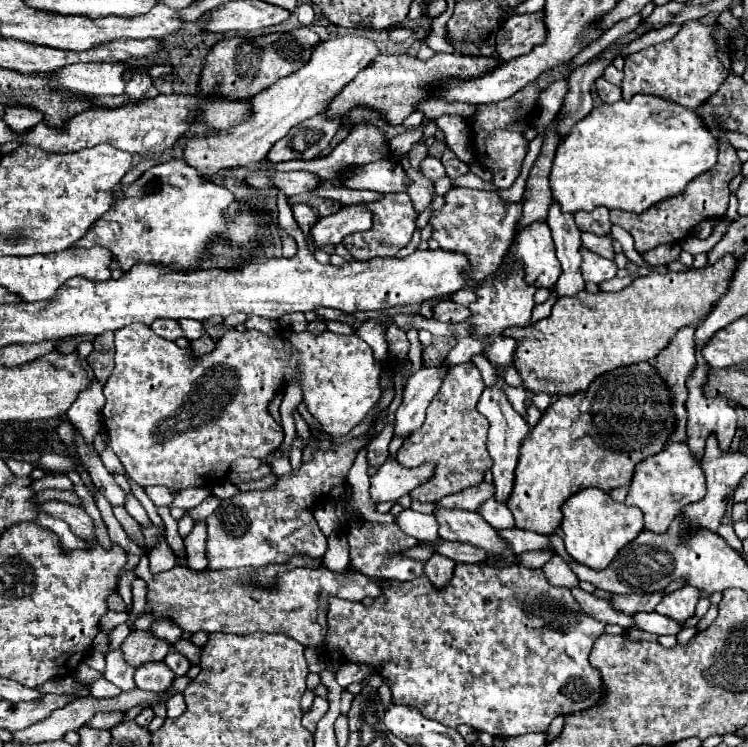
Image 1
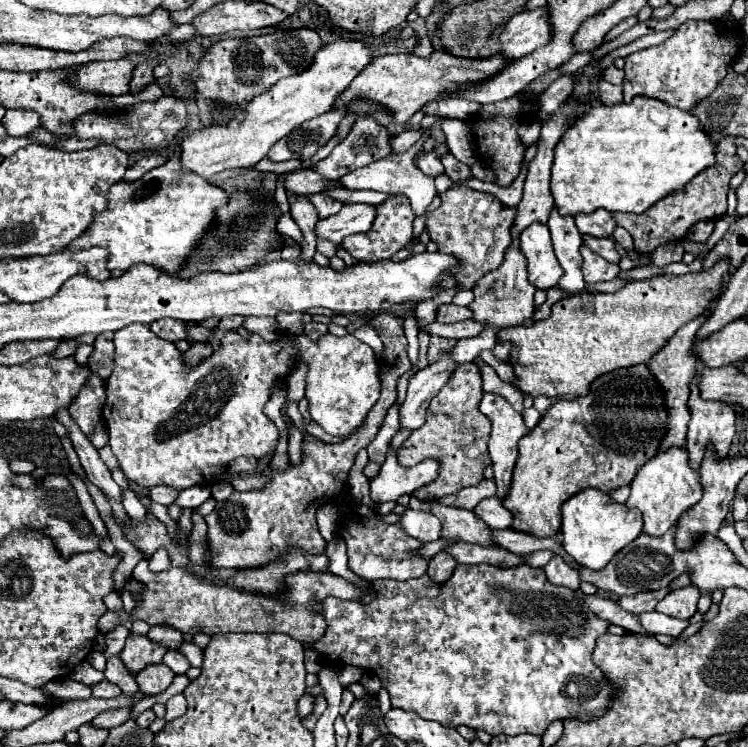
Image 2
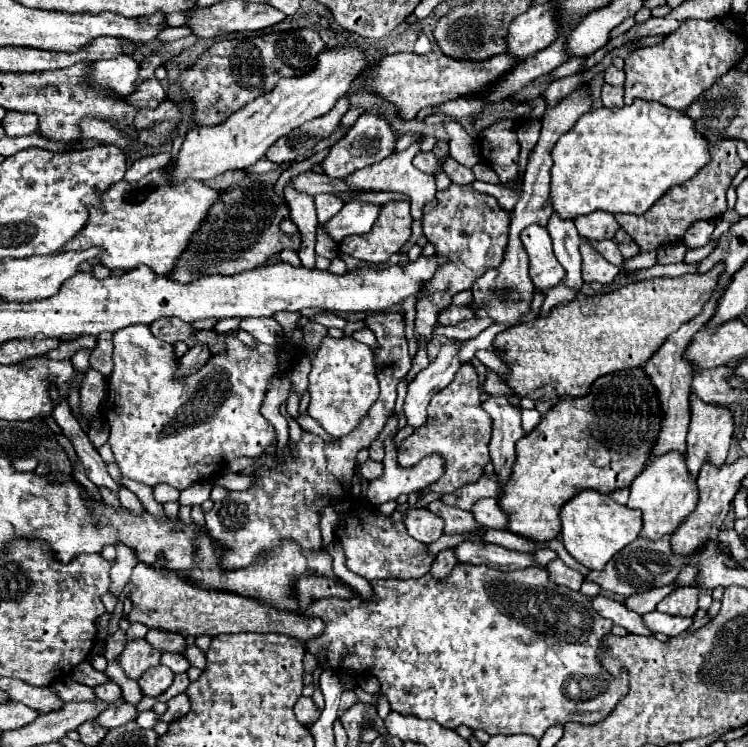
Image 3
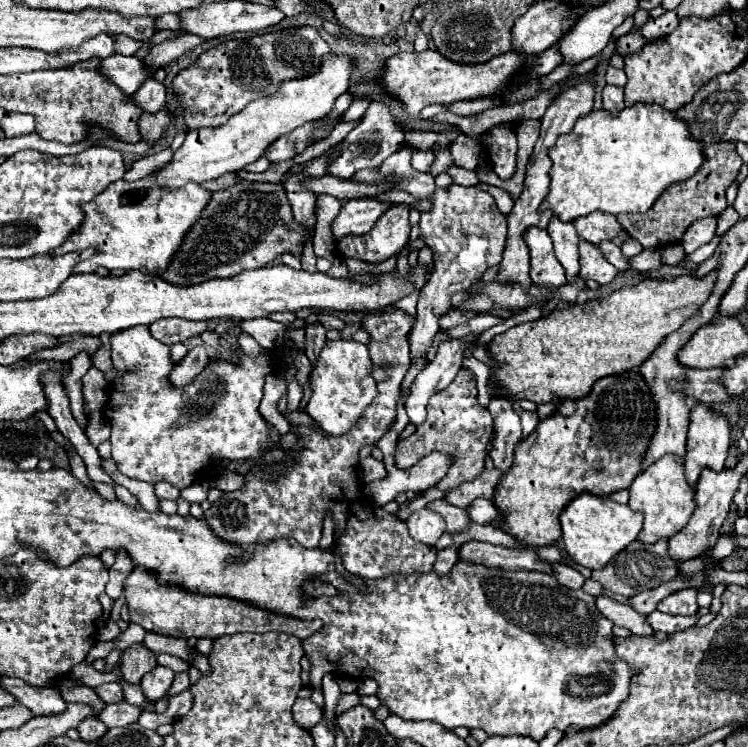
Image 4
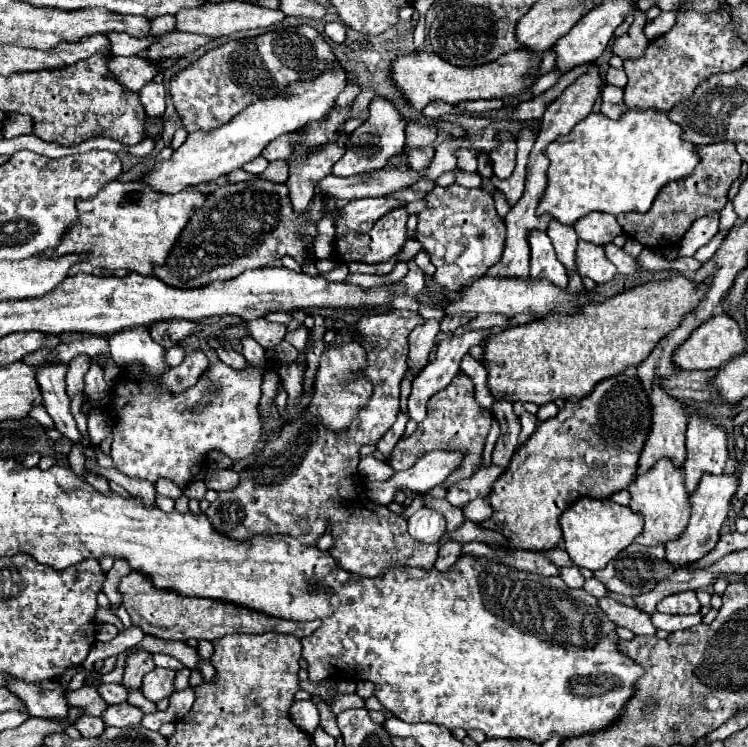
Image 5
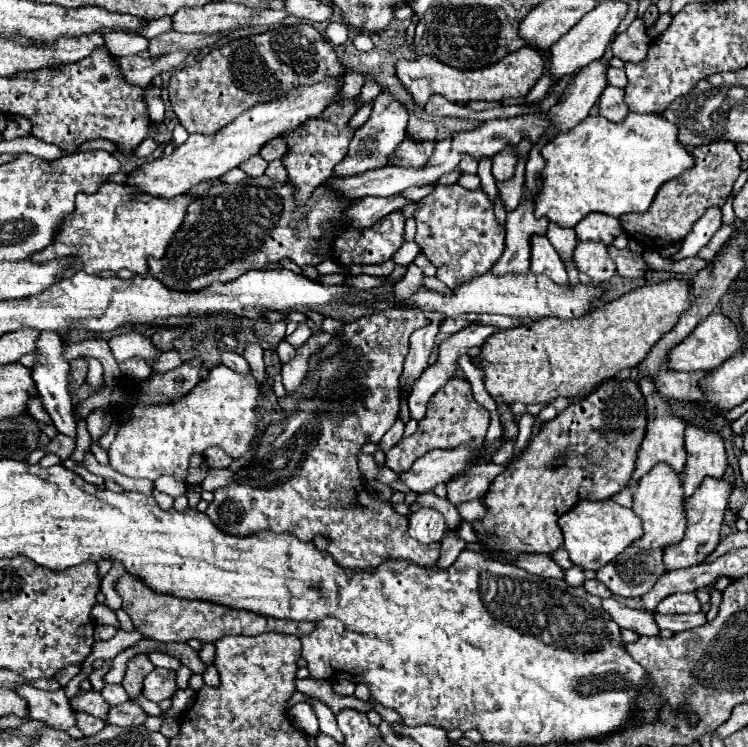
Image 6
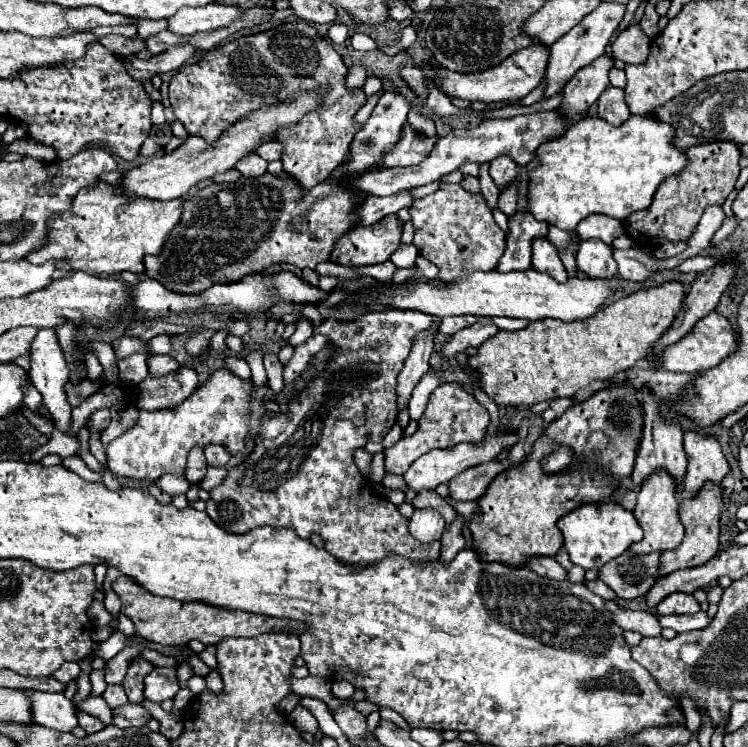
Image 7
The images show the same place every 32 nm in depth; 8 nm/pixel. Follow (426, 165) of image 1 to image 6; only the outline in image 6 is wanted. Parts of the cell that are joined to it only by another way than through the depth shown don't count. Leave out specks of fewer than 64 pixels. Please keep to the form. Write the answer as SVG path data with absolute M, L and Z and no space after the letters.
M406 132L406 140L402 142L402 148L398 148L398 152L394 152L394 156L390 156L388 164L390 166L414 166L414 168L420 168L420 166L426 164L432 150L434 150L434 142L416 142Z

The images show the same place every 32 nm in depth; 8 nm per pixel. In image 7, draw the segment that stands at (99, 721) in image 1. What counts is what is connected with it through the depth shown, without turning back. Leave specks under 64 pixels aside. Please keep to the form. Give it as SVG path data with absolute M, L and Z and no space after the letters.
M124 704L114 710L114 724L118 728L130 728L130 726L142 728L148 724L150 718L152 718L150 712L138 704Z

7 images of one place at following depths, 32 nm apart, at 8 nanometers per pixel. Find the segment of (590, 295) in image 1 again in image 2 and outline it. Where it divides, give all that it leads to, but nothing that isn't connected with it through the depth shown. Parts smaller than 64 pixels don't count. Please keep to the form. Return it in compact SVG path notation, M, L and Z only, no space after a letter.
M720 260L706 272L682 274L682 276L654 276L650 280L628 282L614 294L586 294L580 292L572 298L560 300L552 306L552 314L546 320L530 320L520 326L504 328L496 336L496 342L510 342L510 358L508 364L514 368L514 386L522 390L524 396L548 396L548 398L564 398L564 396L584 396L590 384L612 370L630 368L634 364L646 364L658 348L666 344L666 340L682 326L700 316L714 298L724 290L724 278L728 276L728 262Z

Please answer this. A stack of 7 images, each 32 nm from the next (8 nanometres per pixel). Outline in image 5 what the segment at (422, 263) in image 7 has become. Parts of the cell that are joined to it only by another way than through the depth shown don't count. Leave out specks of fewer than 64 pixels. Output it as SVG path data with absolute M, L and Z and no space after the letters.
M423 249L416 255L415 263L427 276L433 276L436 271L435 266L431 263L428 253Z

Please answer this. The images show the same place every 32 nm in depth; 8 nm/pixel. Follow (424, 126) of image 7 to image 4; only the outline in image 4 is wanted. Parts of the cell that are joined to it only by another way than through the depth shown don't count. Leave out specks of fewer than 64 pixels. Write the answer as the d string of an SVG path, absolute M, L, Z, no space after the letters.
M409 129L405 132L405 140L408 146L413 146L423 151L432 149L437 139L438 135L431 131Z

